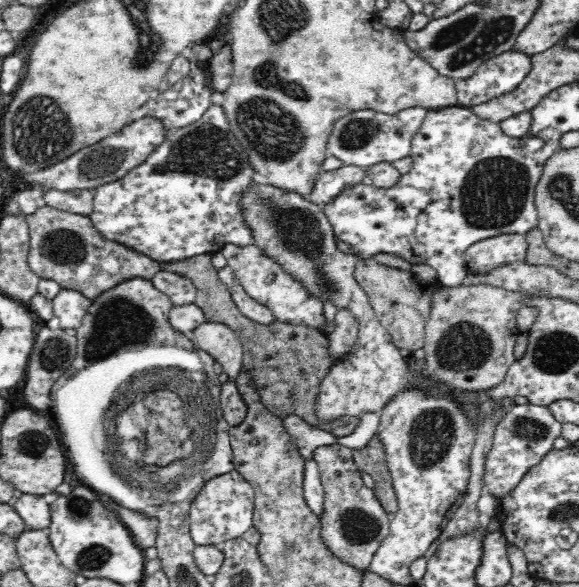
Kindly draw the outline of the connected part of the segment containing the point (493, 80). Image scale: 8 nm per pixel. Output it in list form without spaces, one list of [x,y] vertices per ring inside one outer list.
[[[514,49],[489,58],[477,68],[473,76],[454,81],[458,104],[469,108],[507,94],[523,82],[529,70],[529,55]]]

